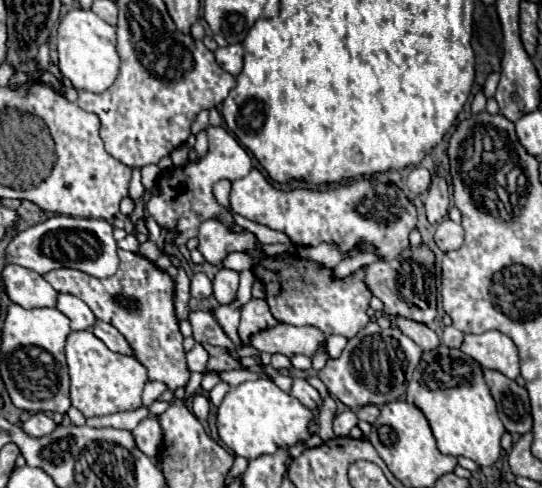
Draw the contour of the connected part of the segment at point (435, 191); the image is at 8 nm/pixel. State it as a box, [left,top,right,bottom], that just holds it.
[424,172,450,224]

